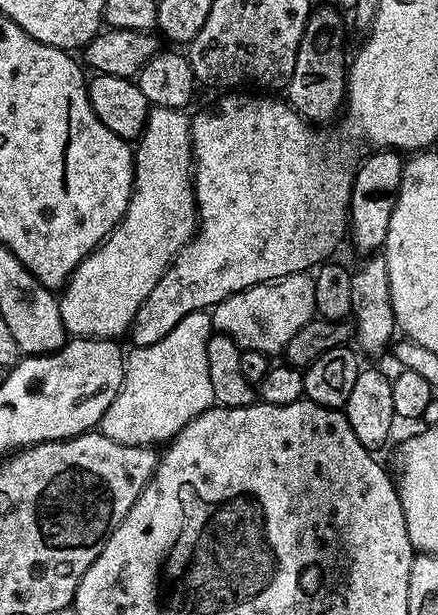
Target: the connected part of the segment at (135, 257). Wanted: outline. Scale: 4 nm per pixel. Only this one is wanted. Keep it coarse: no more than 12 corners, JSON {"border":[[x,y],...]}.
{"border":[[150,108],[127,211],[60,294],[120,338],[197,227],[193,137]]}

